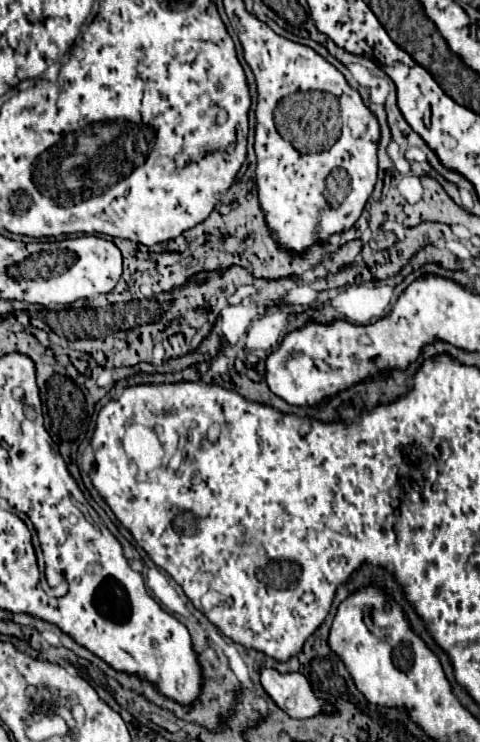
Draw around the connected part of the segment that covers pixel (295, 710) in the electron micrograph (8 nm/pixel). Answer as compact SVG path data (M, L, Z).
M261 669L259 681L271 701L289 717L307 719L319 713L333 711L333 705L313 697L311 685L301 673L279 673L275 669Z

